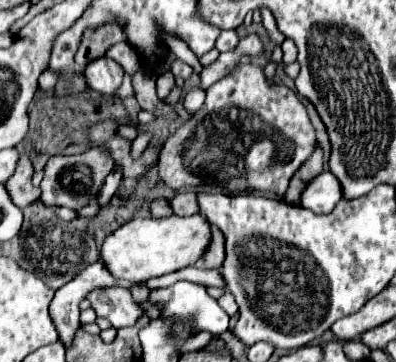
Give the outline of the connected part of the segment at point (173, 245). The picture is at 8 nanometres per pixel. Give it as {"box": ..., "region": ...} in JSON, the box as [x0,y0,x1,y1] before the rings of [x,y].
{"box":[100,213,212,283],"region":[[[202,213],[188,217],[170,215],[160,219],[134,217],[132,221],[124,223],[106,237],[100,259],[106,263],[108,271],[116,279],[126,279],[130,283],[144,283],[148,279],[162,277],[182,267],[194,265],[208,251],[210,243],[212,243],[210,221]]]}

